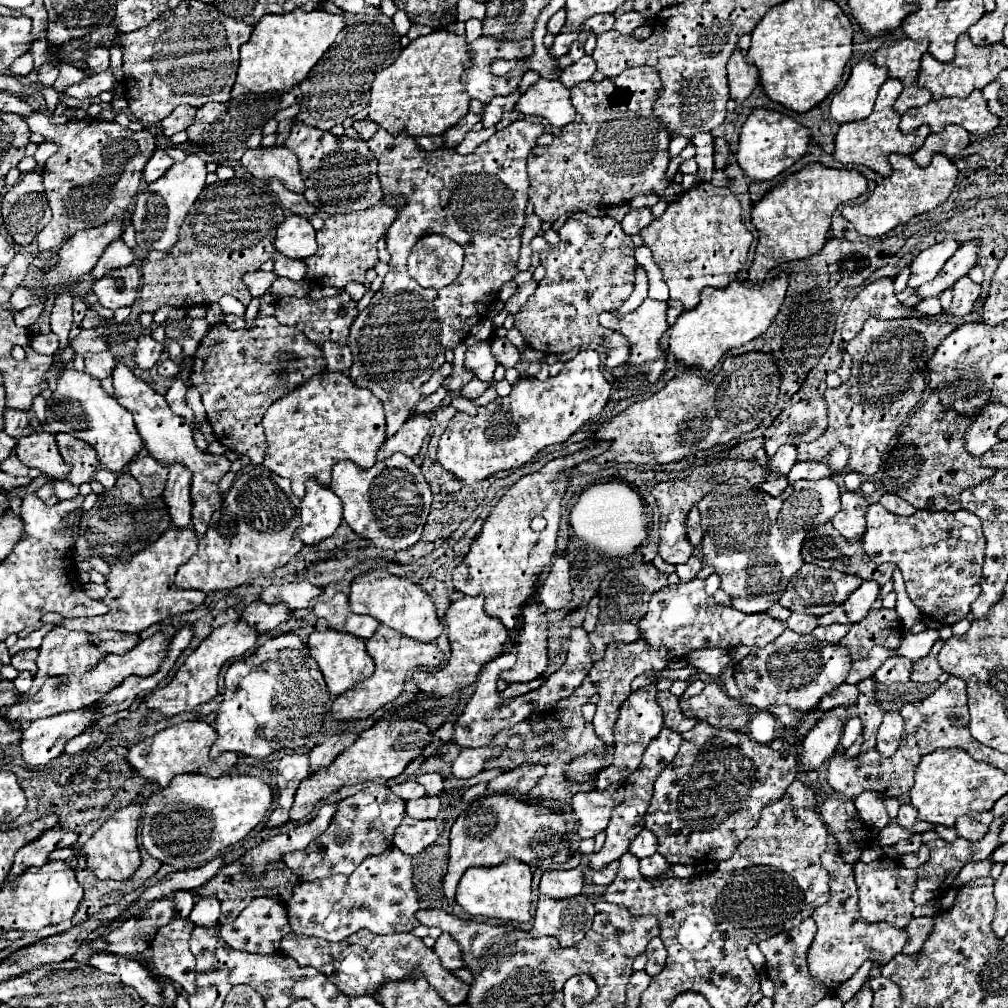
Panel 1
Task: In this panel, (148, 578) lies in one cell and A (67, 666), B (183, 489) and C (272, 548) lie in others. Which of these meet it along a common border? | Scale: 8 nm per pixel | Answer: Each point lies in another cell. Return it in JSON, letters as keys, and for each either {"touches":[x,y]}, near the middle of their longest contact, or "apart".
{"A":{"touches":[72,629]},"B":{"touches":[180,527]},"C":{"touches":[183,564]}}

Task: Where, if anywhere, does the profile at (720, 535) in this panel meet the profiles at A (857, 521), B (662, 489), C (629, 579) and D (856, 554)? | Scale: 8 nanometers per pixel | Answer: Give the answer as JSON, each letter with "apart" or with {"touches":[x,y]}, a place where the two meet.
{"A":{"touches":[839,508]},"B":{"touches":[712,489]},"C":"apart","D":{"touches":[805,538]}}

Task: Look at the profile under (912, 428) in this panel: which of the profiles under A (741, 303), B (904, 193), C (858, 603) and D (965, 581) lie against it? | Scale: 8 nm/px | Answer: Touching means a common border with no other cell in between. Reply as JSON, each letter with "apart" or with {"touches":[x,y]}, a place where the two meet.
{"A":"apart","B":"apart","C":"apart","D":{"touches":[938,510]}}

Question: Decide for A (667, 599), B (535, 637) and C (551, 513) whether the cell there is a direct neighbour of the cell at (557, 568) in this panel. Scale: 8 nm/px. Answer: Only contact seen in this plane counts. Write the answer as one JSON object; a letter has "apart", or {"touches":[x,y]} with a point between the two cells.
{"A":"apart","B":{"touches":[539,602]},"C":{"touches":[545,575]}}

